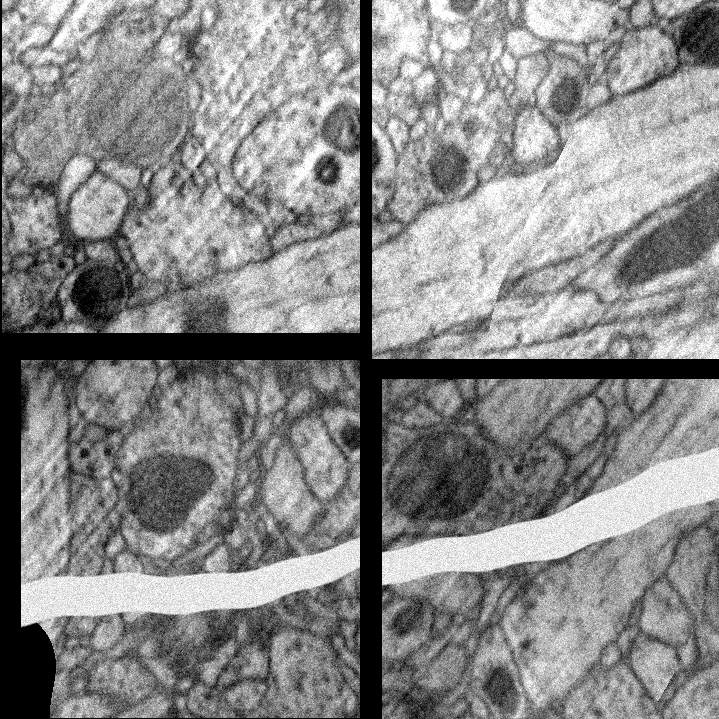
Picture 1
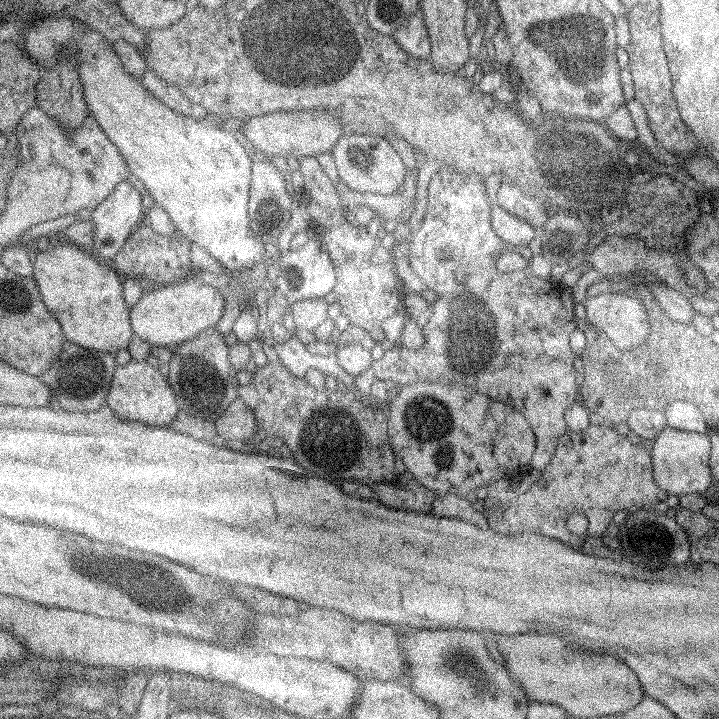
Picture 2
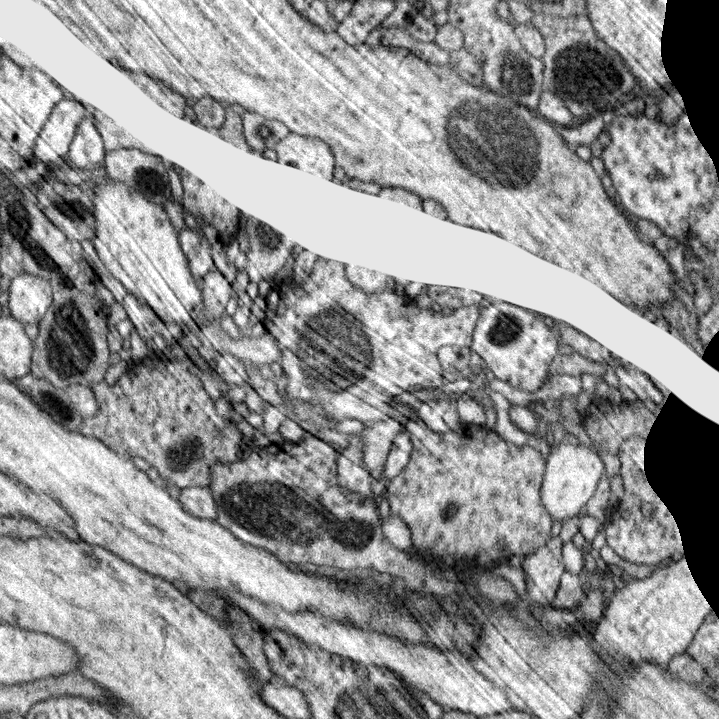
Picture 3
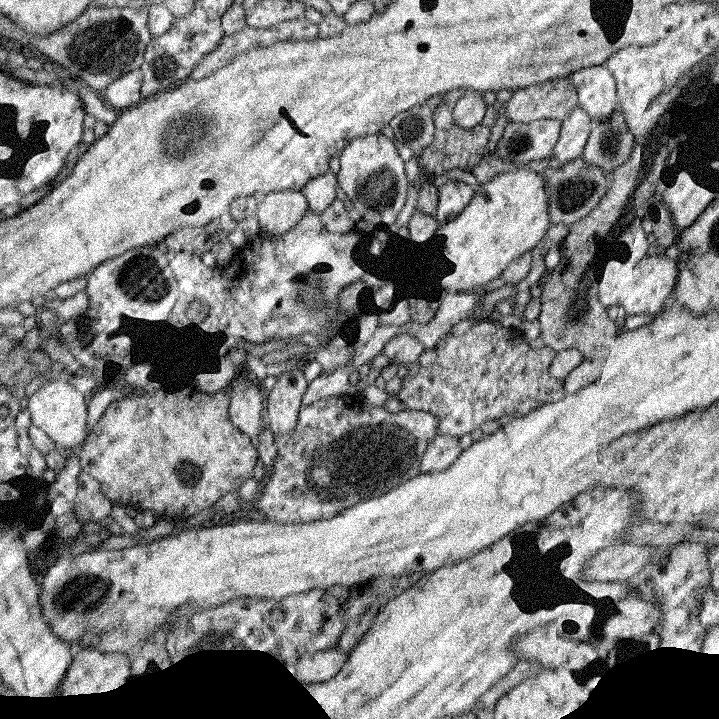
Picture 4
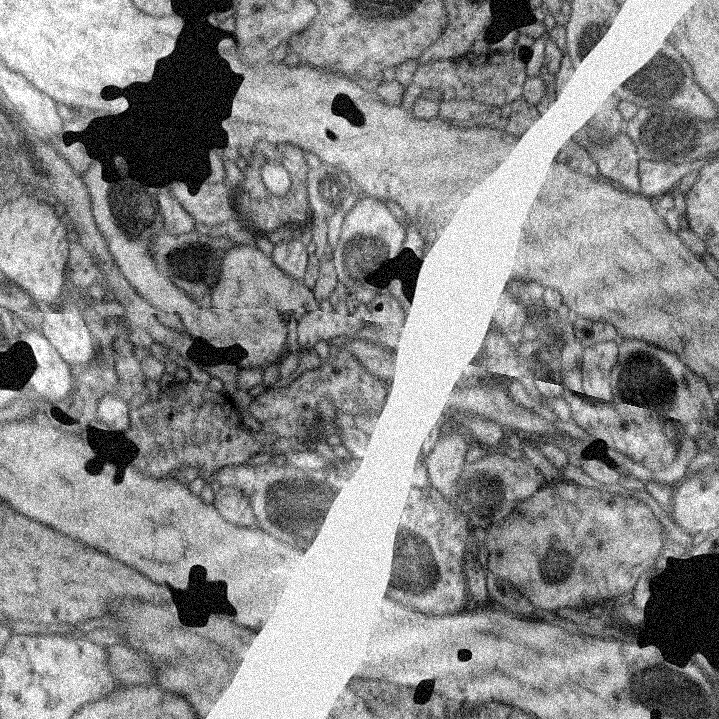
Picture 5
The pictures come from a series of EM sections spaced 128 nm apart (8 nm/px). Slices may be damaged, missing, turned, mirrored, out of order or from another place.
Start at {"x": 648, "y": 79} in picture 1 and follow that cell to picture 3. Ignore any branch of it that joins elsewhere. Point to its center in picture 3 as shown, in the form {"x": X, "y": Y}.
{"x": 7, "y": 349}

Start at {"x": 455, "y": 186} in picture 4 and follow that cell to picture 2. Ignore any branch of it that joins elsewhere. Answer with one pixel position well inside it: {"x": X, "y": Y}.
{"x": 307, "y": 274}

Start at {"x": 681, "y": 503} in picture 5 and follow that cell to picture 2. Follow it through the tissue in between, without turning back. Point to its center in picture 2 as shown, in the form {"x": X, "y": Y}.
{"x": 680, "y": 461}

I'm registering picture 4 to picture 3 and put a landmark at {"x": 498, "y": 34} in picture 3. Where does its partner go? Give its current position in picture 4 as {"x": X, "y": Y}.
{"x": 187, "y": 19}

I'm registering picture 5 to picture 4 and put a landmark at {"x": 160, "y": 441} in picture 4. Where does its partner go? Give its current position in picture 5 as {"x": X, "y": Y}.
{"x": 587, "y": 537}

